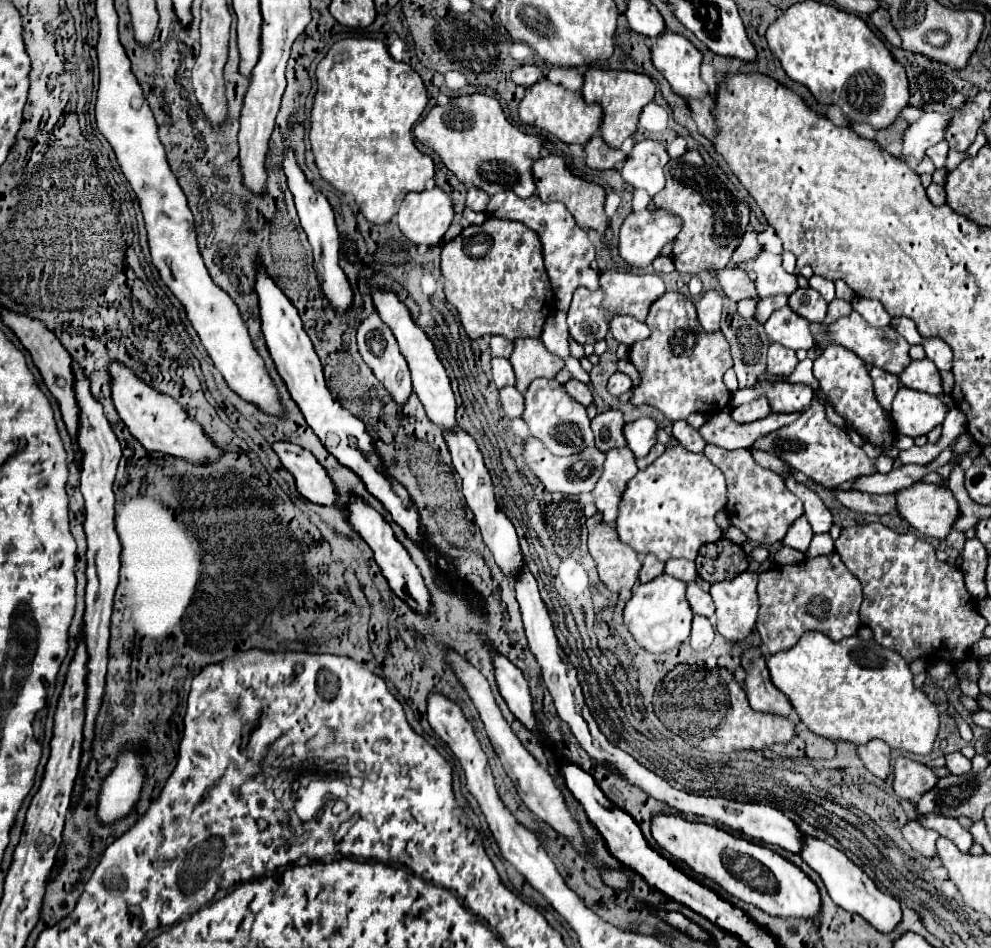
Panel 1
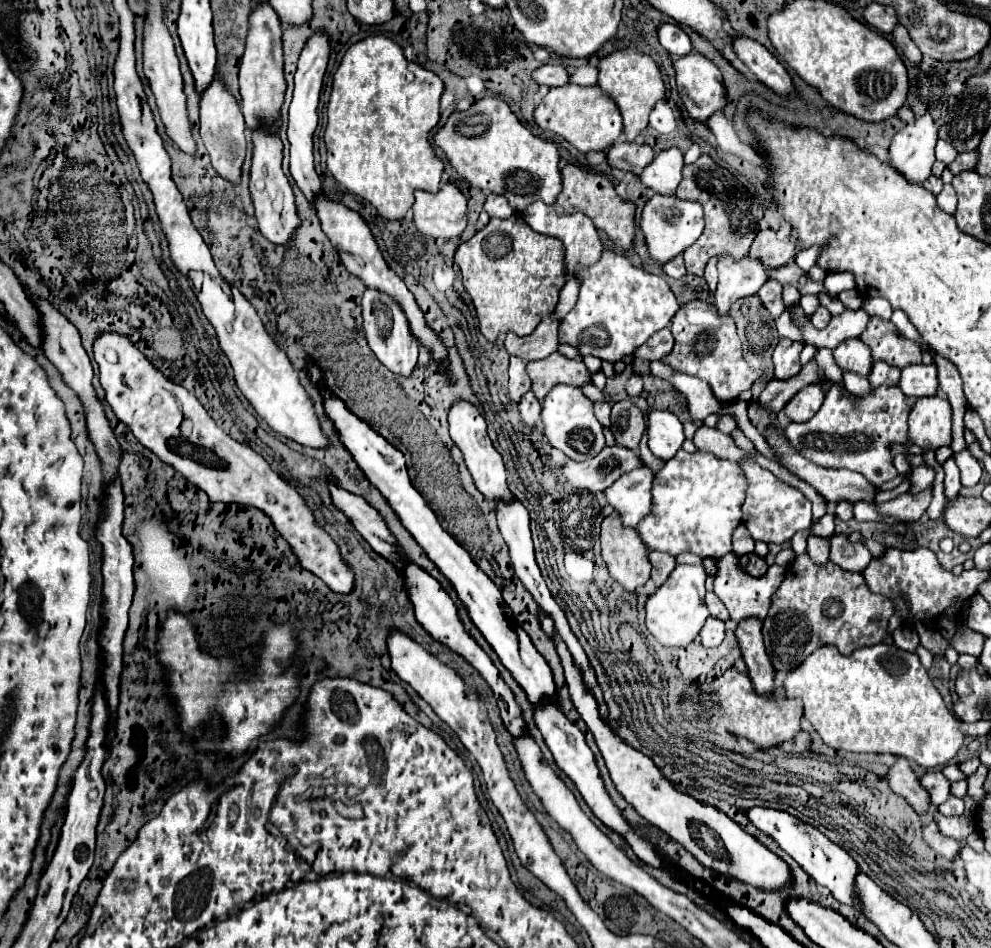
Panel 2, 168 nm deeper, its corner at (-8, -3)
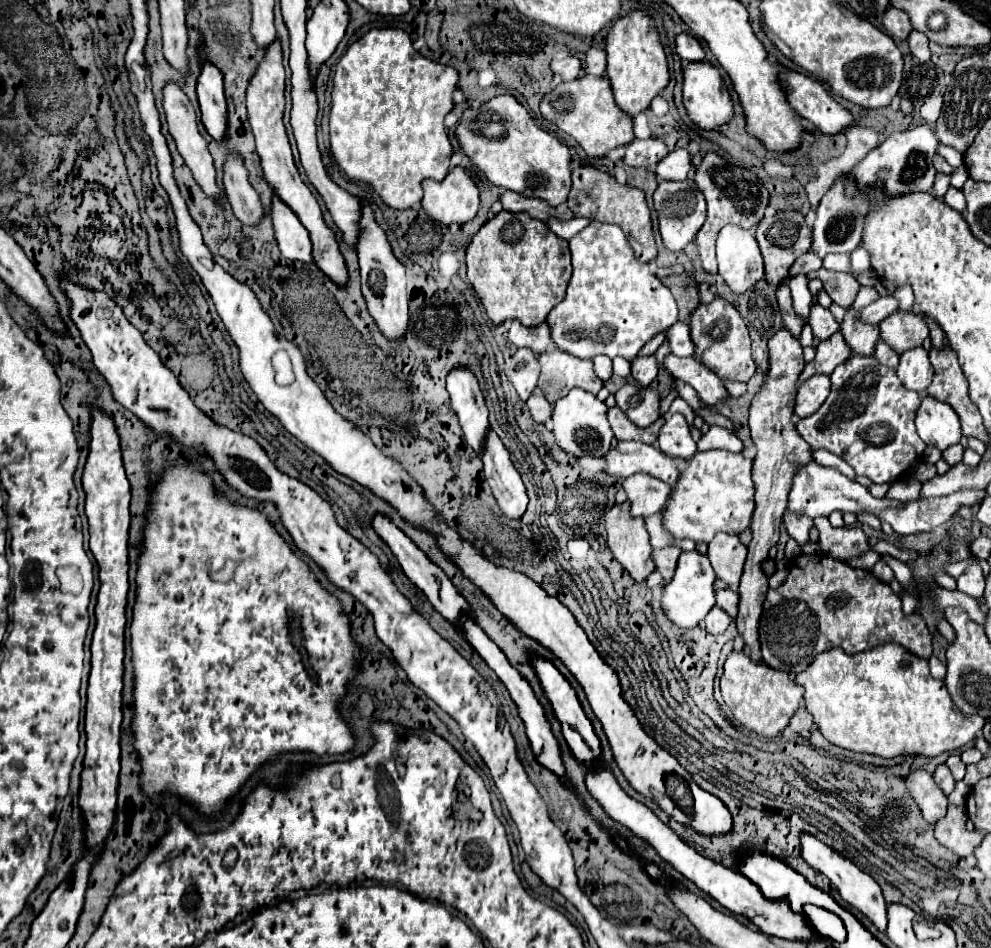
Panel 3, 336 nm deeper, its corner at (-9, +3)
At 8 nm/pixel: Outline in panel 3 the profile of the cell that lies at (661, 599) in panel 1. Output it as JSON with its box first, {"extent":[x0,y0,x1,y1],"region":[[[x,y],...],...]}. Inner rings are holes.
{"extent":[661,552,715,628],"region":[[[681,552],[675,576],[671,582],[663,588],[661,606],[669,622],[673,622],[679,628],[695,628],[699,622],[709,614],[709,610],[715,606],[715,588],[713,588],[715,572],[707,560],[707,556],[693,552]]]}

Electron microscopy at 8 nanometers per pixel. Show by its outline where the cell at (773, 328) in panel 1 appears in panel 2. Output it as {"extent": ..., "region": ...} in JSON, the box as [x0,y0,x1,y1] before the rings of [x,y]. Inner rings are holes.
{"extent":[792,308,870,350],"region":[[[796,308],[792,322],[802,330],[806,342],[814,344],[816,348],[834,350],[840,342],[844,342],[848,338],[858,338],[866,330],[868,320],[870,320],[870,314],[866,314],[864,308],[860,308],[860,310],[844,310],[842,314],[834,316],[824,330],[814,330],[812,322],[804,320],[802,310]]]}

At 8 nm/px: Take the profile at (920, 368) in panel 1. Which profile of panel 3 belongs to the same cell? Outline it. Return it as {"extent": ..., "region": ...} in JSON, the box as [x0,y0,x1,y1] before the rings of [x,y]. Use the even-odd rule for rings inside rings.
{"extent":[897,348,933,394],"region":[[[911,348],[909,352],[903,352],[897,366],[897,376],[905,388],[925,394],[925,388],[933,380],[933,366],[925,348]]]}

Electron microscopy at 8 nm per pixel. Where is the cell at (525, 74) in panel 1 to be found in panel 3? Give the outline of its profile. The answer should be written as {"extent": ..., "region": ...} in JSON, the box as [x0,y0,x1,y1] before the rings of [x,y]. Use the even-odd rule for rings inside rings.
{"extent":[551,56,581,80],"region":[[[565,56],[565,58],[555,58],[551,62],[553,74],[561,76],[563,80],[575,80],[581,72],[581,62],[575,56]]]}

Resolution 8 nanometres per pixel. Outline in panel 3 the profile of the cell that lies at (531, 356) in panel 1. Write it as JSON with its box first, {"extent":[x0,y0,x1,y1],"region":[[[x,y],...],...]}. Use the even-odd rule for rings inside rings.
{"extent":[537,348,603,404],"region":[[[553,348],[541,354],[537,360],[541,364],[539,388],[547,398],[547,402],[551,404],[567,396],[567,392],[575,386],[591,394],[597,394],[603,386],[603,380],[599,380],[593,372],[591,360],[575,358],[569,352],[563,352],[559,348]]]}

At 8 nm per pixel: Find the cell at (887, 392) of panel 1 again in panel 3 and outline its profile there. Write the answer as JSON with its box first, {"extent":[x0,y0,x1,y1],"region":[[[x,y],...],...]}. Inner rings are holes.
{"extent":[875,340,899,368],"region":[[[879,340],[875,346],[875,358],[879,360],[879,364],[887,364],[889,368],[897,368],[899,362],[899,356],[883,340]]]}

